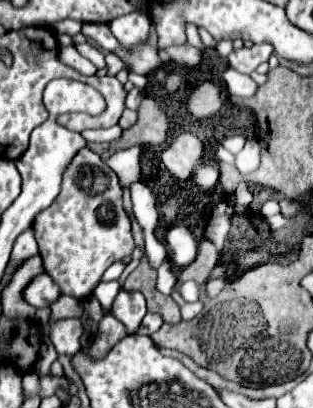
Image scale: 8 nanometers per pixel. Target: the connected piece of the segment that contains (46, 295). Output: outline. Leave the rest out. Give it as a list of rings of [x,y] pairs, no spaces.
[[[39,274],[35,276],[27,286],[25,286],[25,300],[39,308],[39,306],[49,306],[51,302],[55,302],[59,298],[59,286],[53,282],[53,278],[49,274]]]

